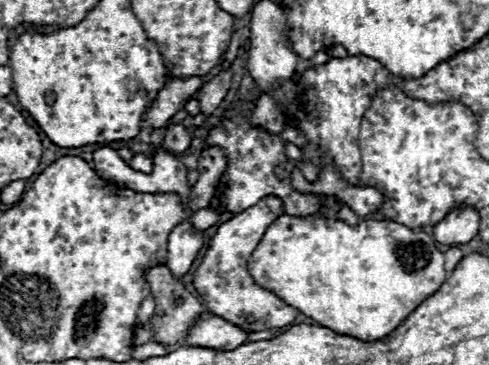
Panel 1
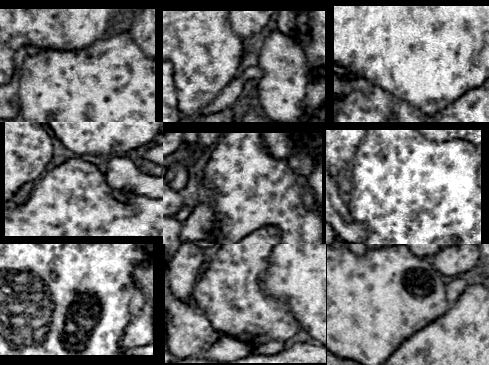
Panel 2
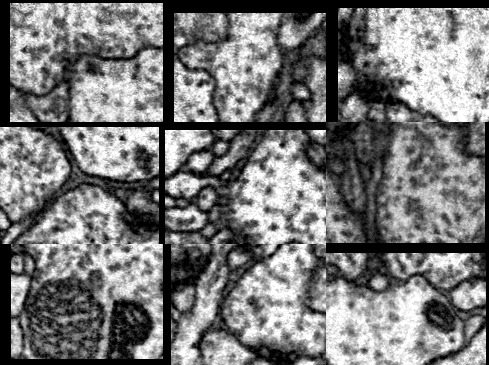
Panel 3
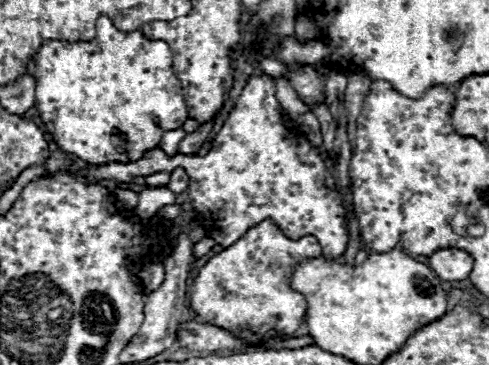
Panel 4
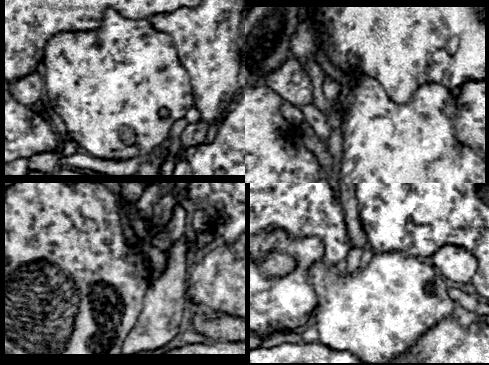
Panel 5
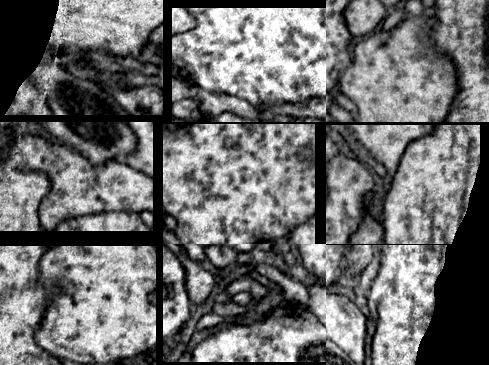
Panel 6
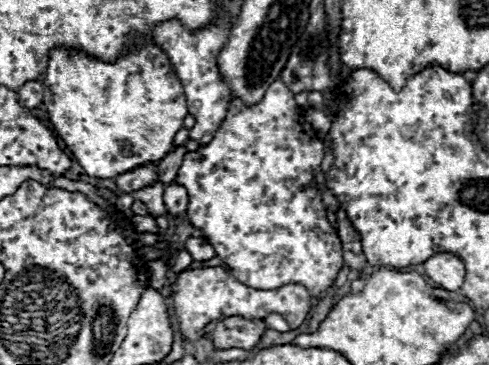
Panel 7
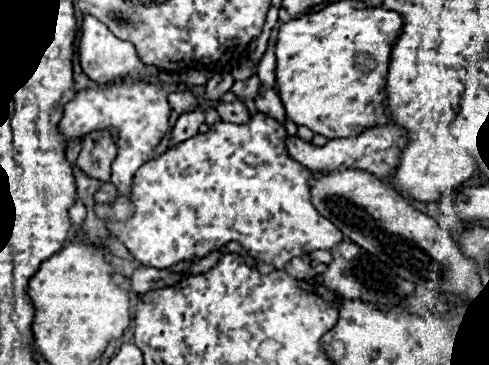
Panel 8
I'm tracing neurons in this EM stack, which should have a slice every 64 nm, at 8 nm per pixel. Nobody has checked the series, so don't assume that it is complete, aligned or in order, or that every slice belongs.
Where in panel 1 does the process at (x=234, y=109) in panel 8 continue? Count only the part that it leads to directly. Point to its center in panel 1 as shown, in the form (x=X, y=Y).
(x=176, y=143)

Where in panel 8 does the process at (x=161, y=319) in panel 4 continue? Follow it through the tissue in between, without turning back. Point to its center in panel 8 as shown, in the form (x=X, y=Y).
(x=102, y=58)

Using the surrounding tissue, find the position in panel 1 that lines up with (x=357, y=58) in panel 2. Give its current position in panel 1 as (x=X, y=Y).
(x=340, y=30)

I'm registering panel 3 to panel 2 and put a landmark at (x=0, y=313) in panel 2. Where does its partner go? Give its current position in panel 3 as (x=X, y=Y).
(x=43, y=328)

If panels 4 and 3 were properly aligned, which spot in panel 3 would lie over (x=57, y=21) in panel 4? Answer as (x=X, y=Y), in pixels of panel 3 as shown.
(x=96, y=37)

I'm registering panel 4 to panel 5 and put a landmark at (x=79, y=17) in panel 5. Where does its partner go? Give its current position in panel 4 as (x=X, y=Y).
(x=74, y=25)

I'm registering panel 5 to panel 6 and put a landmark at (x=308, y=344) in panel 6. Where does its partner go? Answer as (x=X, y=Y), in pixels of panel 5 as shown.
(x=116, y=289)

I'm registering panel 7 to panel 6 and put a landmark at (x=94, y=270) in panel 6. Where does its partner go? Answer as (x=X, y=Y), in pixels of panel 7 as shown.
(x=136, y=80)

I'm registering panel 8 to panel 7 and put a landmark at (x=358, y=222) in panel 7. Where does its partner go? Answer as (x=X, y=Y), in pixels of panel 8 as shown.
(x=186, y=288)

